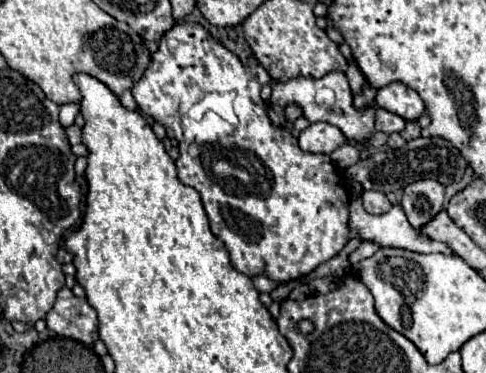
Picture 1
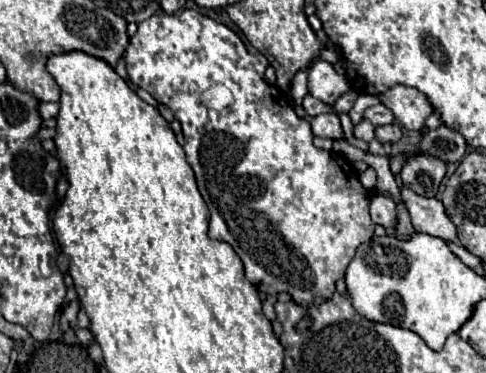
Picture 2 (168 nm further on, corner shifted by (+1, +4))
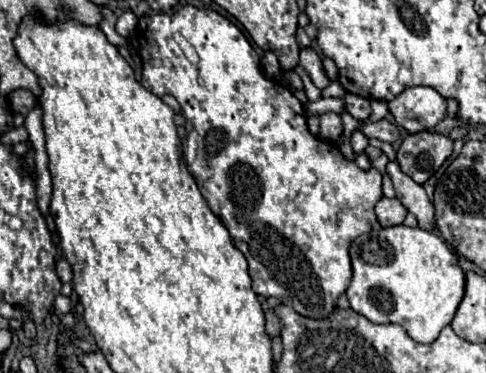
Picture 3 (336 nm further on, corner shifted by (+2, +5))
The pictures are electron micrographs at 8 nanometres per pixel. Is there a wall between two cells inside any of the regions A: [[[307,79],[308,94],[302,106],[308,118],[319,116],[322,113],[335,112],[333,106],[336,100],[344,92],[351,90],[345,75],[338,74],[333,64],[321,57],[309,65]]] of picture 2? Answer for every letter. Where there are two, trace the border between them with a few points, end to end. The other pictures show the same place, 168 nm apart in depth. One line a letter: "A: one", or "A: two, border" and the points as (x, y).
A: two, border (308, 93), (320, 99), (332, 107)

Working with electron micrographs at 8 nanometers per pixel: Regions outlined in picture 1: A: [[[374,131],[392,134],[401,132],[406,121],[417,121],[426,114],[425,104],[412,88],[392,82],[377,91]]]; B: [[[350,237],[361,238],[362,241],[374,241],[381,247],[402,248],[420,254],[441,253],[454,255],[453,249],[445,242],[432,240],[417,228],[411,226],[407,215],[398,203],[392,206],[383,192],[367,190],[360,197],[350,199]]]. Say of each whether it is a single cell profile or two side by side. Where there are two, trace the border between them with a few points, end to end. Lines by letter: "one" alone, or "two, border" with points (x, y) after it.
A: two, border (375, 106), (396, 113), (406, 120)
B: two, border (361, 196), (362, 206), (369, 213), (384, 213), (392, 206)

